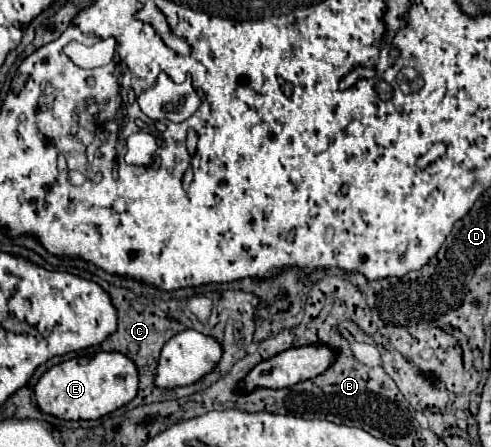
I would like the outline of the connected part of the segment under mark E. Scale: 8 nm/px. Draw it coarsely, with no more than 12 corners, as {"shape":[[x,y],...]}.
{"shape":[[120,352],[52,366],[40,410],[94,420],[134,400],[138,368]]}

